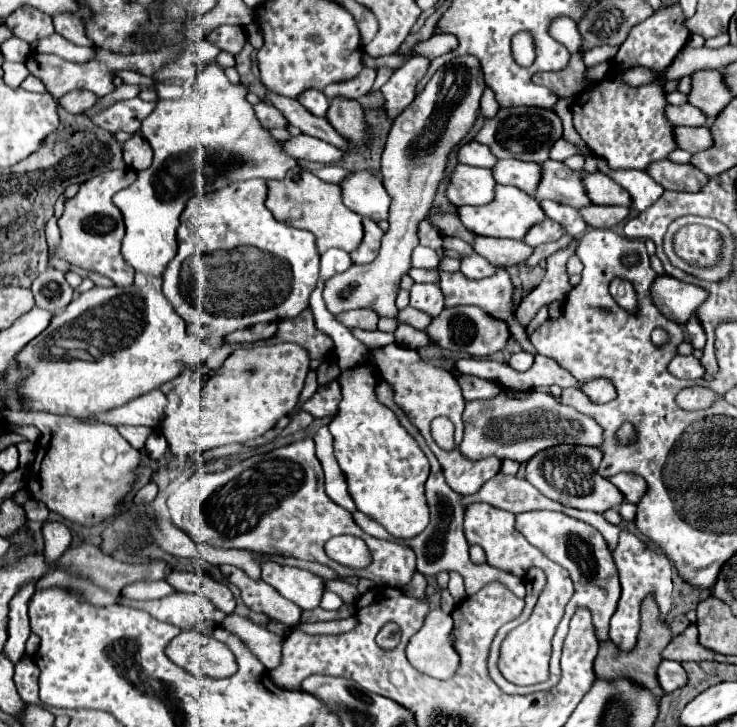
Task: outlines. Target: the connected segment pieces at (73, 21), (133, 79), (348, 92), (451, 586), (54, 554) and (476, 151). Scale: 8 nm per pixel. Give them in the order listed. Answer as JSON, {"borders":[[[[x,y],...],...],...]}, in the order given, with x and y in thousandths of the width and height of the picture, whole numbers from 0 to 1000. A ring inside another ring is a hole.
{"borders":[[[[81,19],[79,25],[71,25],[73,28],[73,39],[81,50],[87,50],[90,55],[95,55],[98,61],[106,61],[106,63],[119,63],[125,66],[128,58],[117,50],[117,41],[114,41],[114,33],[109,25],[95,25],[90,19]]],[[[163,96],[163,99],[157,99],[171,116],[209,116],[204,107],[198,107],[198,105],[190,105],[190,102],[185,102],[185,99],[176,99],[176,96]]],[[[494,94],[486,105],[475,107],[475,110],[467,110],[467,113],[453,113],[450,118],[440,121],[440,129],[445,135],[453,135],[453,132],[472,132],[472,135],[488,135],[494,129],[502,127],[507,116],[507,96],[499,96]]],[[[611,790],[611,801],[608,801],[608,812],[616,823],[616,828],[627,828],[632,823],[632,814],[630,814],[630,801],[627,801],[627,792],[624,790]]],[[[60,718],[57,737],[60,737],[60,765],[65,773],[79,770],[98,743],[95,729],[84,718]]],[[[635,195],[621,201],[621,223],[635,226],[635,228],[651,228],[651,231],[665,231],[670,228],[673,217],[659,206],[659,201],[651,201],[649,195]]]]}

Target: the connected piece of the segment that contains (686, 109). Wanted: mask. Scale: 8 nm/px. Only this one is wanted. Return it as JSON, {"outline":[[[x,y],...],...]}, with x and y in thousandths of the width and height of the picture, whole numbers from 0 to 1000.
{"outline":[[[936,143],[904,146],[901,160],[909,168],[915,168],[915,173],[955,173],[958,171],[958,160],[947,149],[936,146]]]}

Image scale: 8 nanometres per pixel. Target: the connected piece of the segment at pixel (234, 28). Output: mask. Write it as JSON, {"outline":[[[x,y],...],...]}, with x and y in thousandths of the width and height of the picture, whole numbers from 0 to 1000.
{"outline":[[[301,34],[296,36],[293,41],[282,44],[280,47],[280,55],[288,58],[290,63],[296,63],[299,69],[304,72],[312,72],[312,74],[323,74],[331,61],[334,61],[334,50],[331,50],[331,41],[324,34]]]}

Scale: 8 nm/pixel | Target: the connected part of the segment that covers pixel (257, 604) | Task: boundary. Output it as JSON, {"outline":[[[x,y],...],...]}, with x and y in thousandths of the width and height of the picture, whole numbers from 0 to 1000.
{"outline":[[[301,779],[299,784],[304,795],[326,809],[328,825],[339,839],[355,842],[393,864],[407,856],[410,839],[402,831],[388,831],[388,825],[383,825],[383,820],[365,803],[355,798],[339,798],[331,784],[323,784],[318,779]]]}

